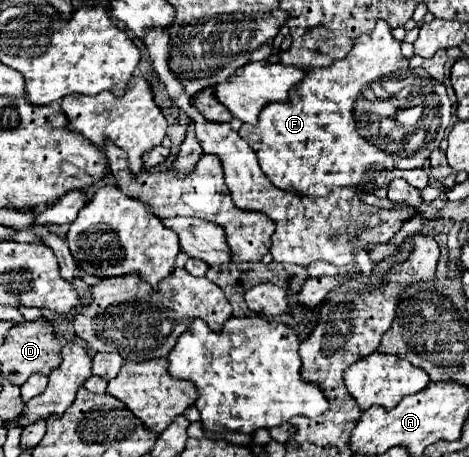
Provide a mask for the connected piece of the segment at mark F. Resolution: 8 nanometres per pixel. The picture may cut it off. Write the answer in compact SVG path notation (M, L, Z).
M378 21L374 31L370 35L360 35L354 41L352 51L332 63L330 67L316 67L310 69L304 81L292 91L288 103L272 103L262 113L256 125L242 125L240 135L250 143L250 147L256 151L260 167L270 177L270 181L280 189L292 189L302 195L316 195L320 189L334 189L334 187L360 187L366 193L374 191L380 181L380 171L390 169L420 169L424 161L430 157L432 149L440 147L440 141L446 137L446 129L450 125L450 105L442 105L442 111L438 103L434 107L428 107L426 121L416 123L414 127L402 127L402 135L398 139L392 139L392 135L382 135L376 129L376 123L368 119L358 119L354 105L362 93L370 85L370 81L380 81L382 77L388 77L396 71L406 71L408 59L400 53L400 41L392 37L392 29L386 21Z

